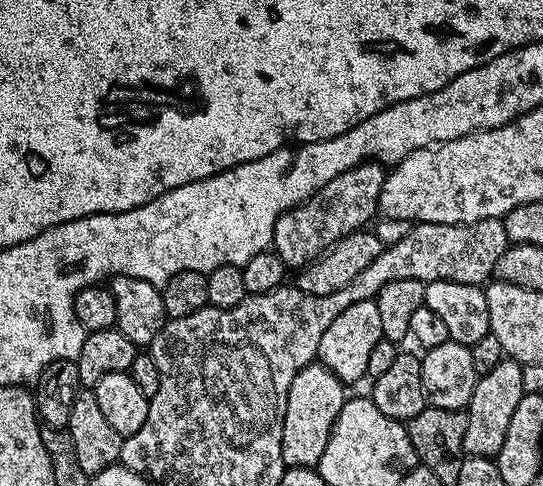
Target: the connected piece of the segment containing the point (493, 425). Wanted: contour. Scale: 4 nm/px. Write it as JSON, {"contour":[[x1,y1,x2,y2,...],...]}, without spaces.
{"contour":[[505,359,494,367,494,371,486,371,476,378,474,395,470,395,470,403,466,410,466,439,464,452,470,457,490,457,495,459,502,451,502,443,506,443,506,430,510,427,510,419,518,403,522,403,525,390,523,387,523,371,525,366,519,361]]}

